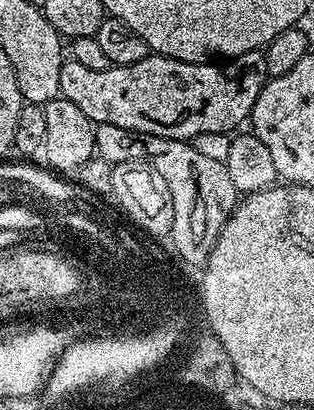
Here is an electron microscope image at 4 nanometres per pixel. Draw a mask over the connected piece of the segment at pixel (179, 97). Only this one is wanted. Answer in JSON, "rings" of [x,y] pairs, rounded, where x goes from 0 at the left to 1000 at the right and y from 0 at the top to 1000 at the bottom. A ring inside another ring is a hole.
{"rings":[[[818,124],[777,129],[713,154],[631,154],[478,134],[443,154],[350,159],[328,173],[290,173],[290,163],[264,163],[264,154],[220,144],[188,173],[191,234],[226,241],[226,251],[239,251],[239,261],[252,261],[252,271],[309,305],[363,305],[414,315],[420,324],[465,324],[561,344],[602,344],[650,324],[729,324],[768,310],[752,305],[777,295],[783,302],[847,195],[844,141]]]}

